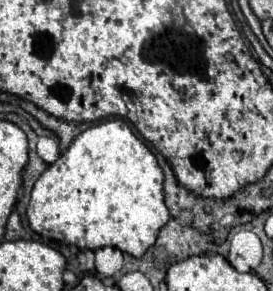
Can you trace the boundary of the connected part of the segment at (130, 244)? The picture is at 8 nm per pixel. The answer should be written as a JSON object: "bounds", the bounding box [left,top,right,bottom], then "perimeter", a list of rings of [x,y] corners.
{"bounds":[26,118,170,256],"perimeter":[[[120,118],[104,120],[78,134],[70,148],[36,180],[26,212],[28,224],[44,238],[76,244],[78,248],[98,250],[114,246],[130,256],[142,256],[150,246],[154,246],[160,228],[170,218],[162,196],[162,182],[164,174],[156,156],[140,138],[134,136],[130,124]]]}

